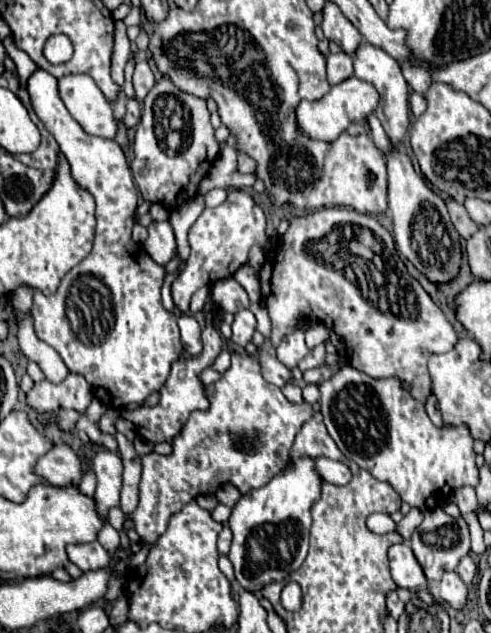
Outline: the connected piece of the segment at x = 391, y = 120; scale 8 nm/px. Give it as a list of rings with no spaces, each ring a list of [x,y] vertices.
[[[364,42],[356,48],[356,54],[354,54],[354,74],[360,80],[372,82],[376,86],[376,90],[380,94],[380,104],[376,108],[376,116],[382,122],[390,140],[400,142],[408,130],[408,124],[410,124],[410,120],[408,120],[408,84],[404,80],[400,64],[390,54],[386,54],[382,48],[368,46]]]

